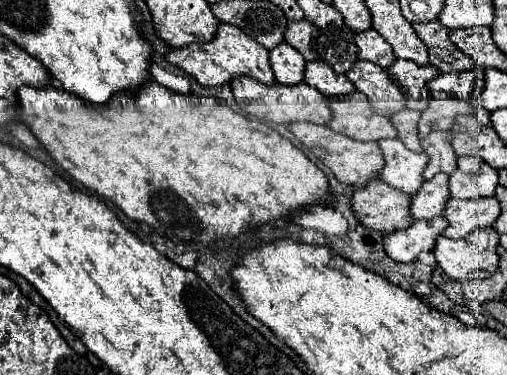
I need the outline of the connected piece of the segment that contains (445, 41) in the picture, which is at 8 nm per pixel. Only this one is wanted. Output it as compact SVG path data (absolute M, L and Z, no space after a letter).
M437 21L417 23L417 25L413 25L413 29L419 35L419 39L427 45L429 63L433 67L437 67L439 73L473 69L473 61L469 59L469 55L461 53L461 49L457 49L457 45L453 45L449 41L451 31L445 29L441 23L437 23Z

